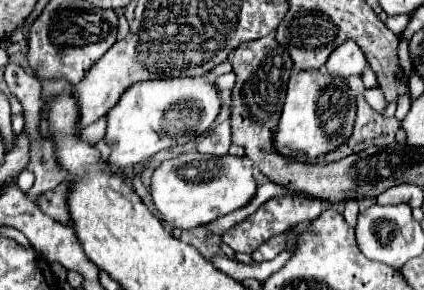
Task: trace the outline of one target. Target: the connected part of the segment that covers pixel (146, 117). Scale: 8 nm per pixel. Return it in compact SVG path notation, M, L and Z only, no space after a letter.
M179 77L163 81L141 81L131 85L121 101L105 115L105 141L111 147L109 163L123 169L147 161L157 151L185 145L203 135L221 111L221 91L213 77Z

